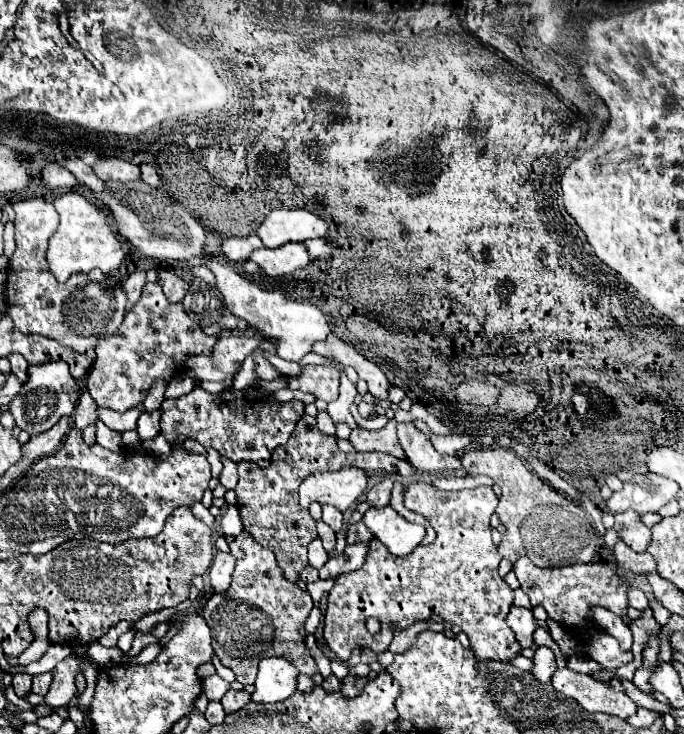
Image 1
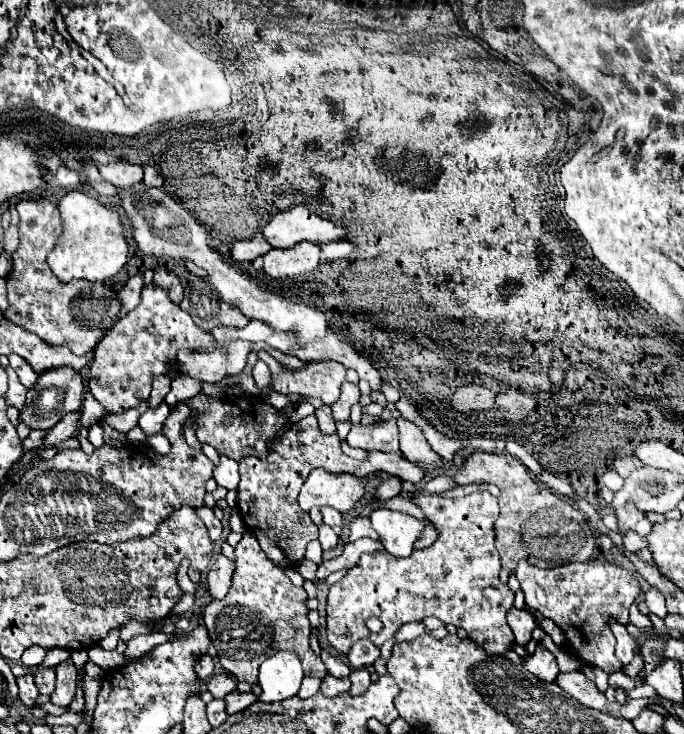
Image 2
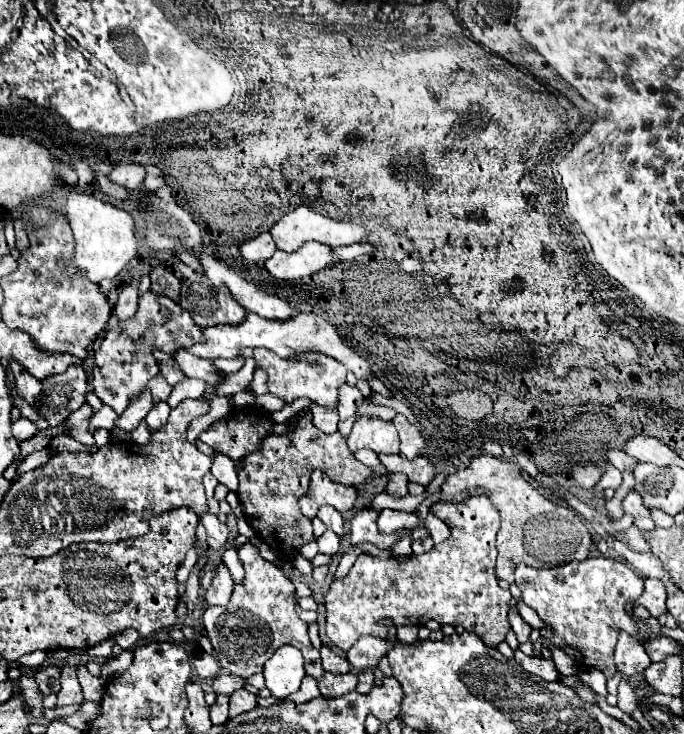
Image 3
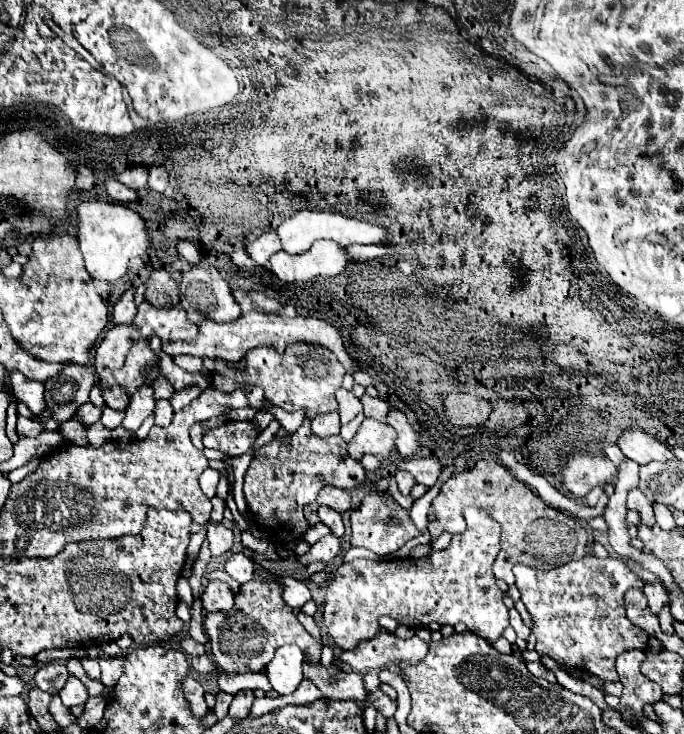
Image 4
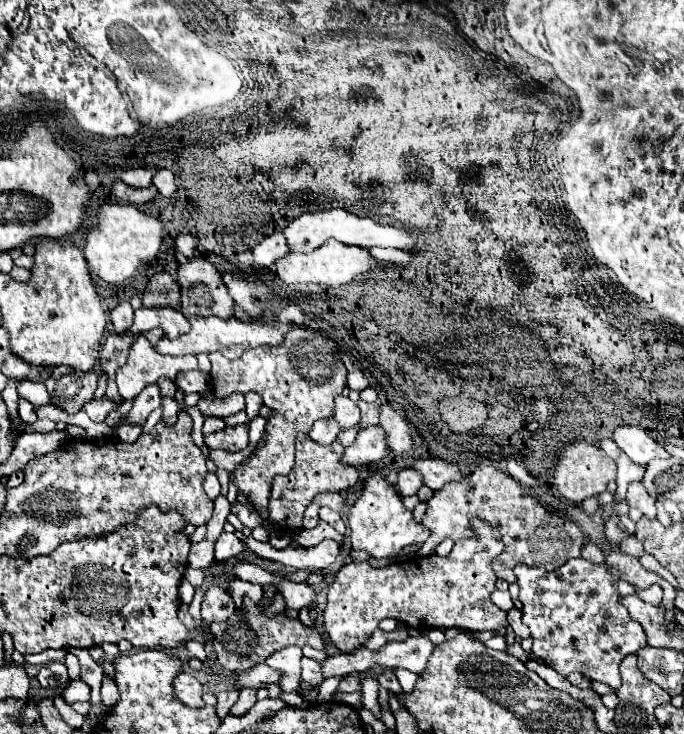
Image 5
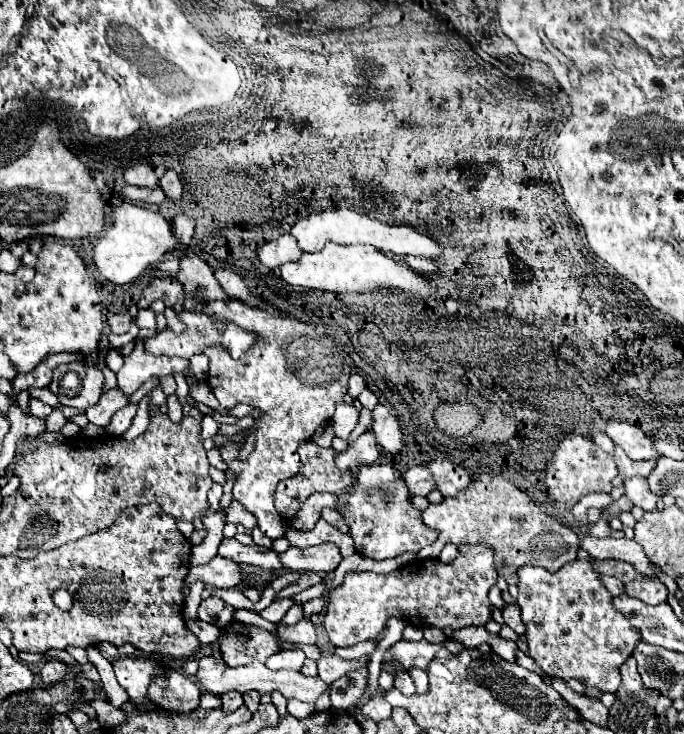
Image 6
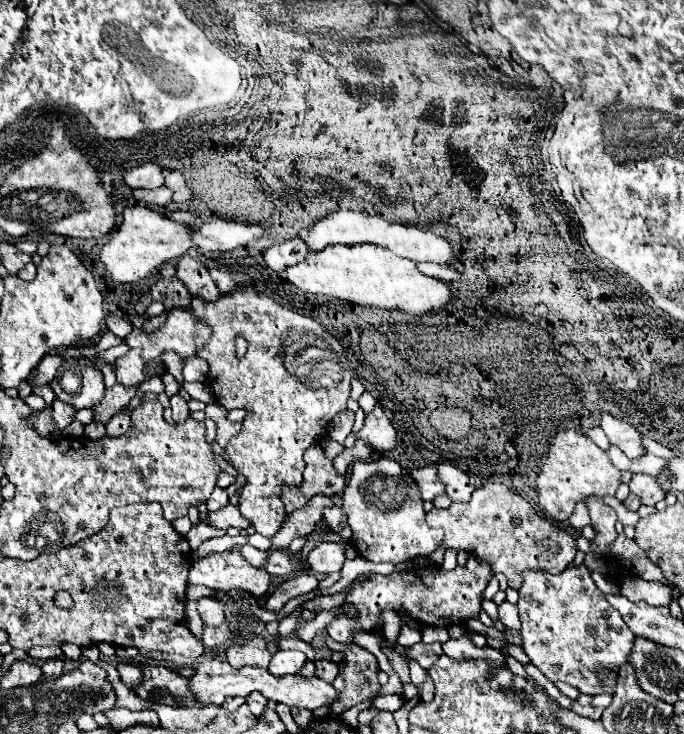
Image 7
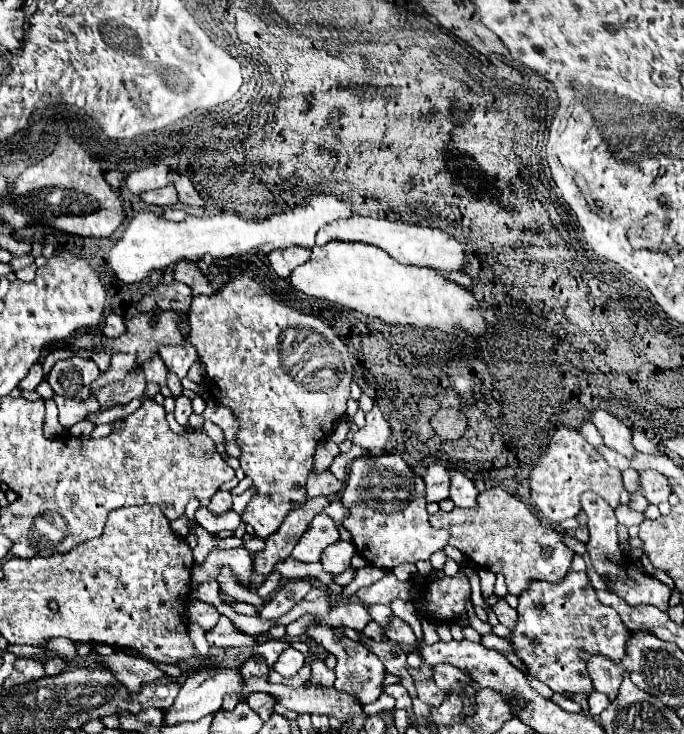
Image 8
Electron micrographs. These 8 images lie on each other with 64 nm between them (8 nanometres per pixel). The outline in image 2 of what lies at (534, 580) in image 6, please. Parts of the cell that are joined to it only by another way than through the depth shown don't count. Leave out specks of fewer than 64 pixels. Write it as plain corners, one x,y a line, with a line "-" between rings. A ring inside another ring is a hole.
520,560
516,578
524,592
526,604
544,618
550,618
564,632
568,650
578,660
598,666
606,674
612,674
620,668
614,654
616,638
608,628
608,620
616,618
618,622
628,622
628,608
640,594
640,582
630,570
608,560
592,560
586,564
572,562
550,570
540,570
526,560

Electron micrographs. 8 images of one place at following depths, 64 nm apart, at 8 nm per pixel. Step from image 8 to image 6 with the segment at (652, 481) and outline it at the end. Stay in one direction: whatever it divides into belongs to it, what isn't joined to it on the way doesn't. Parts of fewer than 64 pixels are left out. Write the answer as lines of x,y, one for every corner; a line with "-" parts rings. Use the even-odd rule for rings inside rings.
634,476
634,478
626,480
624,486
626,486
626,496
634,502
634,506
644,508
646,512
654,512
654,510
656,510
658,496
650,492
646,478
642,478
642,476

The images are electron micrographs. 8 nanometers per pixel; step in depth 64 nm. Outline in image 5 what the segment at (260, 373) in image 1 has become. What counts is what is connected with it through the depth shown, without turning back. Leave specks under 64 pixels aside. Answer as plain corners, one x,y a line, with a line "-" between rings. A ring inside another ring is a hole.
248,392
246,396
246,416
248,416
248,422
258,414
260,410
260,396
256,396
254,392

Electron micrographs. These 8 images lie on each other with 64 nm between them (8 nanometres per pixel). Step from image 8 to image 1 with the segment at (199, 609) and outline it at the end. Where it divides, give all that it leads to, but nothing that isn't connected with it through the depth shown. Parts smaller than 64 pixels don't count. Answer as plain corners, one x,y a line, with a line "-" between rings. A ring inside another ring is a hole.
216,552
214,562
210,566
210,586
214,592
226,592
230,588
230,576
234,572
234,564
236,558
232,554
224,554
224,552

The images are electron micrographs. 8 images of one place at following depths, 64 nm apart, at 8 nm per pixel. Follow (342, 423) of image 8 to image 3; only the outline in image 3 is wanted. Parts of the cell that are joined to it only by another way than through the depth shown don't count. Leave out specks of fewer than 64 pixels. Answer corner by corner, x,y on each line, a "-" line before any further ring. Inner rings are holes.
343,384
339,389
338,412
340,420
346,420
350,416
356,416
358,406
364,402
364,397
356,386

